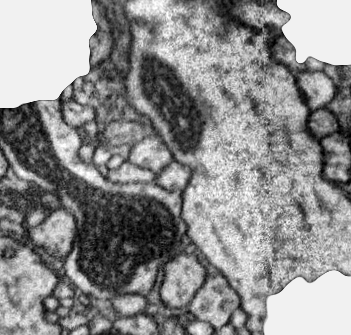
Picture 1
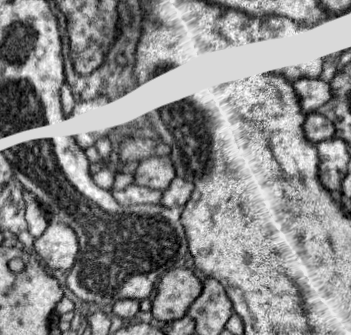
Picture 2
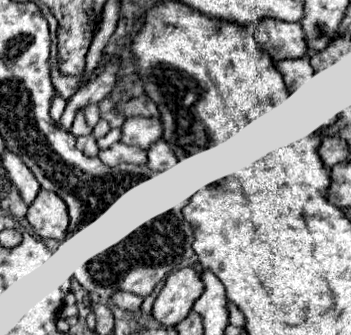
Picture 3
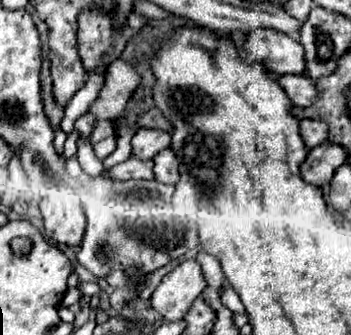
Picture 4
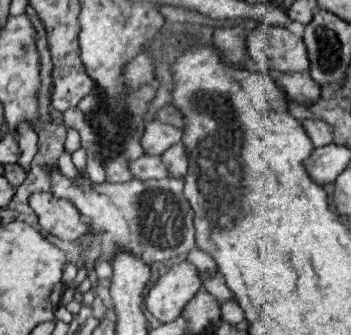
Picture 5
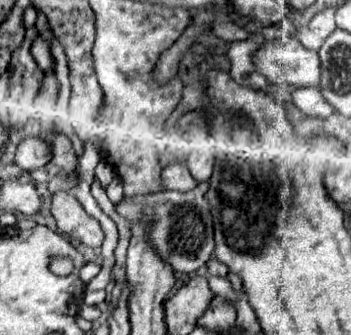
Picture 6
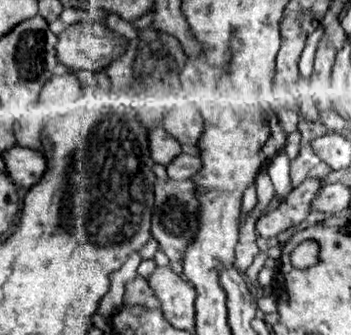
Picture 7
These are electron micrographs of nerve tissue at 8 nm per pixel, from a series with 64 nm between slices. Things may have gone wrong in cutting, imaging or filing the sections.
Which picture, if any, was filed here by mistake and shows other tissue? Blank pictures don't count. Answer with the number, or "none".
none

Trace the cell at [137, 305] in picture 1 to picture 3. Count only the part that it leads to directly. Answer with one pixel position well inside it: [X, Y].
[128, 302]

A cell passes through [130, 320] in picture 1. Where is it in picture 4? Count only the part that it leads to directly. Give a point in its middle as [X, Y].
[170, 332]

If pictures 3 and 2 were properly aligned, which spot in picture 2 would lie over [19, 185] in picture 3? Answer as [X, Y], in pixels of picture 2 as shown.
[31, 212]

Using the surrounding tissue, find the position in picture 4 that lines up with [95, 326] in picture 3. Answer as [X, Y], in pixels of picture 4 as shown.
[93, 313]

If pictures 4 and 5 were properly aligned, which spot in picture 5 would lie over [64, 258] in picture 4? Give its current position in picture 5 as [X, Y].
[57, 258]

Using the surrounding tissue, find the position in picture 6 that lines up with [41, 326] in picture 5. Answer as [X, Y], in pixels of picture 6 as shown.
[55, 332]

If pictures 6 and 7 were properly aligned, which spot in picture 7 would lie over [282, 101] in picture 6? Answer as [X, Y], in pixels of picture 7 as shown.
[87, 89]

